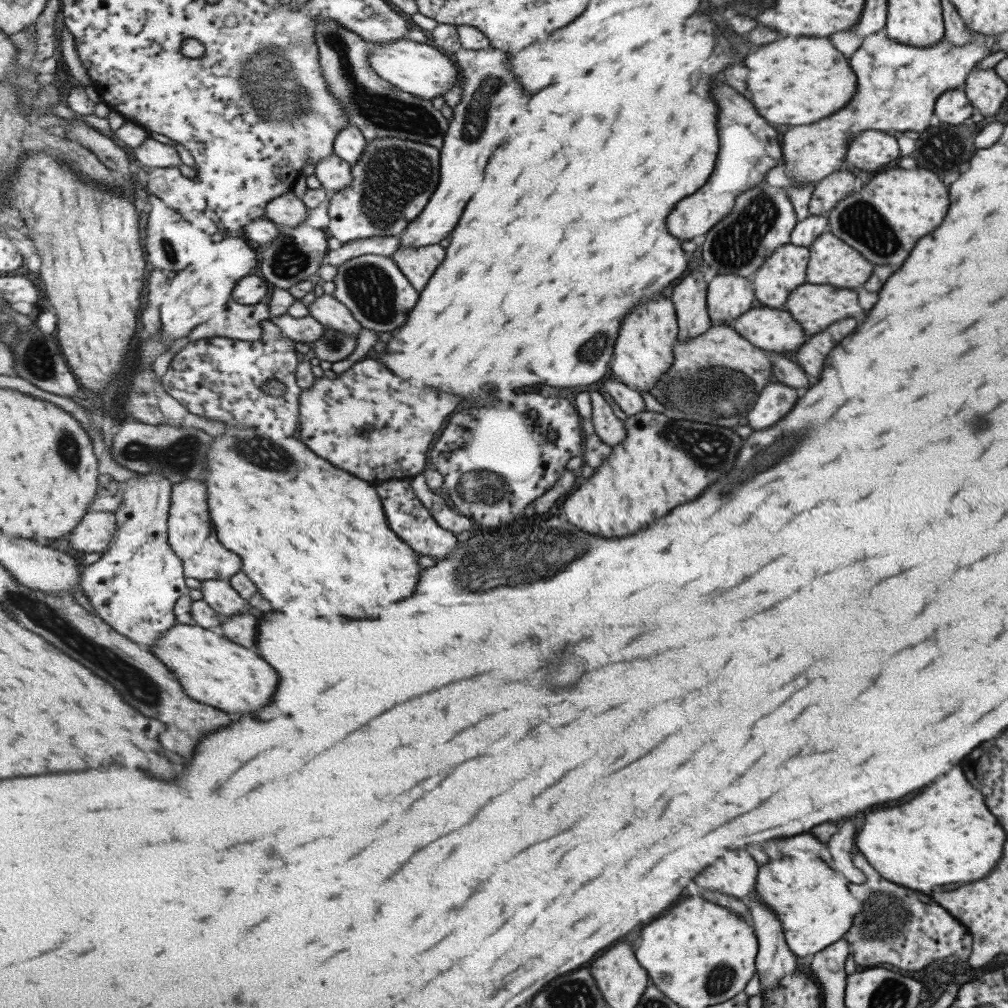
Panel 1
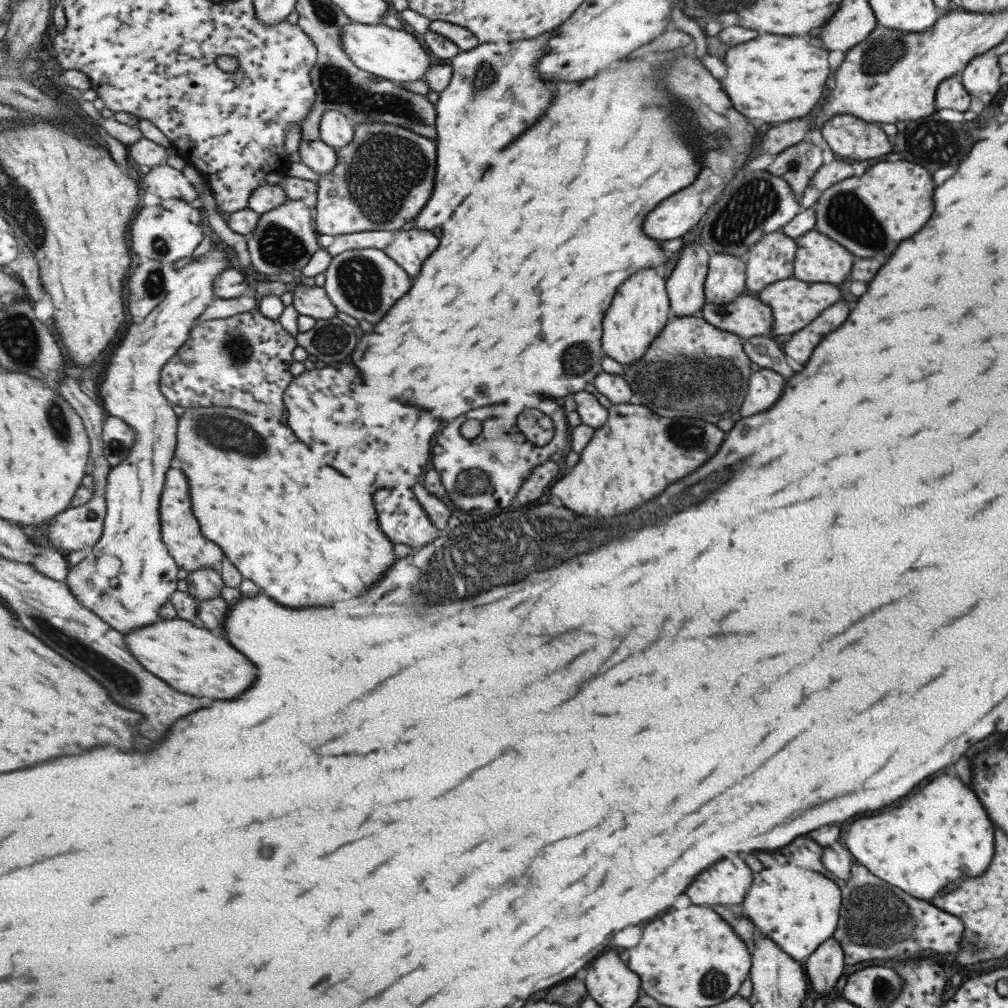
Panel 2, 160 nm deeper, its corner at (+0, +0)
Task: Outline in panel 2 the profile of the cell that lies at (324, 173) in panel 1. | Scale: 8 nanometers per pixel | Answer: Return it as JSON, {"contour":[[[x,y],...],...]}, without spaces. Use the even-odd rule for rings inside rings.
{"contour":[[[320,138],[313,142],[302,139],[300,155],[302,162],[319,175],[331,173],[338,165],[337,150]]]}

